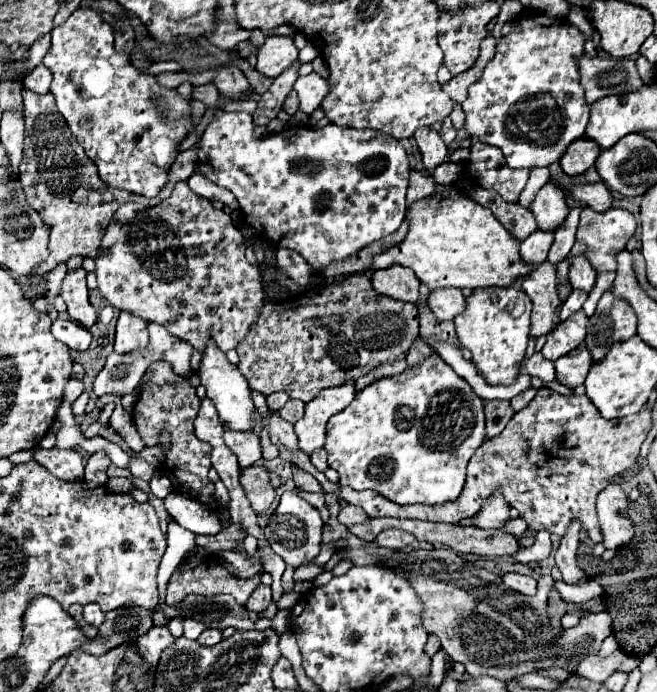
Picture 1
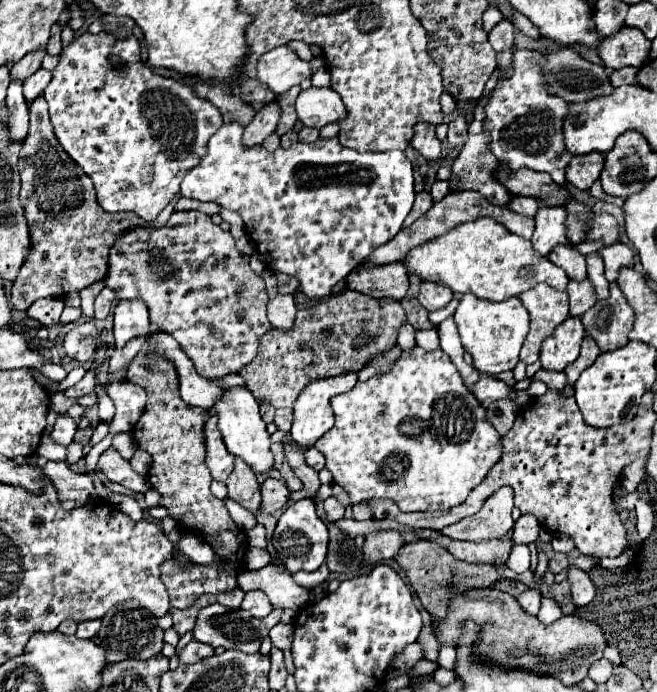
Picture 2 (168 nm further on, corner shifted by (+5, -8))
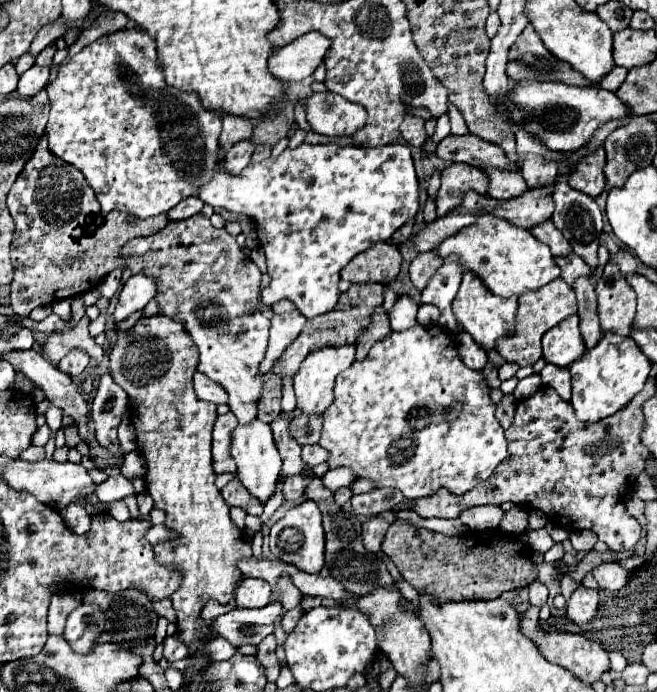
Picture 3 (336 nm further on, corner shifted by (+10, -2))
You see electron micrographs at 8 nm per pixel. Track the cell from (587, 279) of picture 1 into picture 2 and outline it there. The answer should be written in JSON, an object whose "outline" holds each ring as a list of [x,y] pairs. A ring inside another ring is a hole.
{"outline":[[[558,244],[558,248],[552,248],[548,258],[556,266],[564,268],[568,278],[572,278],[572,280],[586,278],[586,258],[572,244]]]}

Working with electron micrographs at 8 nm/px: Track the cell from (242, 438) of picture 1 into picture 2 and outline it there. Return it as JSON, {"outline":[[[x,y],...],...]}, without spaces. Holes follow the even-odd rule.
{"outline":[[[236,458],[234,472],[228,476],[226,486],[228,486],[228,496],[230,496],[234,502],[238,502],[238,504],[244,506],[246,510],[258,514],[260,504],[262,504],[260,484],[258,484],[254,472],[250,472],[250,468],[246,468],[244,460],[238,460],[238,458]]]}

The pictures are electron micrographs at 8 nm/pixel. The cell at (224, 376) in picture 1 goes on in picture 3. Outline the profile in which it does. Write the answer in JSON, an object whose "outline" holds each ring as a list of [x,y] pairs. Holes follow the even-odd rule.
{"outline":[[[253,418],[251,424],[243,424],[243,426],[239,424],[233,430],[233,434],[231,434],[229,450],[231,450],[231,456],[237,462],[237,472],[241,476],[243,486],[255,498],[259,498],[261,502],[265,502],[267,498],[271,498],[273,492],[275,492],[275,482],[279,478],[279,470],[281,470],[281,456],[279,456],[279,452],[275,448],[269,424],[261,422],[259,418]]]}

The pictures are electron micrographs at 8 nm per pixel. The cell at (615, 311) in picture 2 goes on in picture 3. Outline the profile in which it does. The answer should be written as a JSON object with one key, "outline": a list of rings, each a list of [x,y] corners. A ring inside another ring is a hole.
{"outline":[[[607,264],[597,290],[597,314],[601,332],[615,332],[619,336],[629,334],[629,326],[635,316],[635,294],[617,266]]]}

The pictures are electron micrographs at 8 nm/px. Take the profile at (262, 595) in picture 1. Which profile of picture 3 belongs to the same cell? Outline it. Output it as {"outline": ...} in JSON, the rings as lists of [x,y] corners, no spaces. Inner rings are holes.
{"outline":[[[245,578],[237,590],[239,608],[263,608],[271,602],[271,586],[257,578]]]}

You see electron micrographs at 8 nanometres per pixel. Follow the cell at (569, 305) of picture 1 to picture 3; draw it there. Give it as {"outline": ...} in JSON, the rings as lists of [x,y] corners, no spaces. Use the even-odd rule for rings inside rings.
{"outline":[[[571,254],[569,258],[555,258],[555,262],[561,268],[561,278],[569,286],[573,286],[573,282],[581,276],[591,276],[591,268],[585,266],[585,260],[575,256],[575,254]]]}

